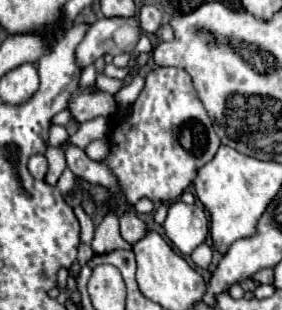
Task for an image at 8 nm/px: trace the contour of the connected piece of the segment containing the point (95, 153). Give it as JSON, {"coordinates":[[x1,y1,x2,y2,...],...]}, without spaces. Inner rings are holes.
{"coordinates":[[94,140,94,142,90,142,86,148,84,148,84,152,92,158,92,160,102,160,106,154,108,154,108,142,106,140]]}

